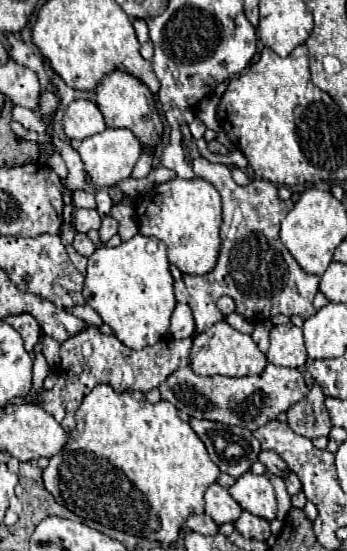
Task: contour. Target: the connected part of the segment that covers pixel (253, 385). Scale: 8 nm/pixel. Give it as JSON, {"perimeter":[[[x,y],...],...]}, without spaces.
{"perimeter":[[[267,364],[267,368],[257,376],[229,378],[229,376],[199,376],[191,366],[171,374],[161,386],[161,398],[171,402],[177,410],[189,414],[191,418],[205,418],[229,426],[243,426],[247,430],[257,430],[267,422],[275,420],[289,406],[303,400],[307,394],[305,376],[295,368],[279,368]]]}

